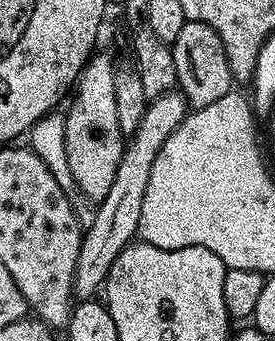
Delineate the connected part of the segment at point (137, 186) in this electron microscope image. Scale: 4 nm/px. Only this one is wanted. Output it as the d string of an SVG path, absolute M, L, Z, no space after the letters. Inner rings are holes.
M173 91L160 95L151 100L140 127L129 134L122 150L120 167L116 167L116 179L112 179L112 187L108 187L108 195L104 195L102 201L97 202L94 218L90 225L85 226L82 238L82 247L74 272L74 297L78 299L90 299L94 293L103 288L106 276L116 263L120 251L131 244L138 237L140 227L140 211L144 211L144 195L148 191L148 179L152 175L152 167L156 163L156 155L160 155L160 147L168 143L168 135L180 127L188 112L185 97L181 92Z

